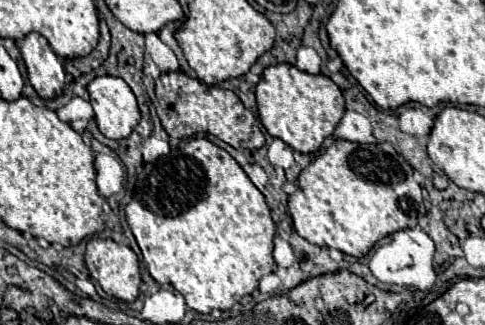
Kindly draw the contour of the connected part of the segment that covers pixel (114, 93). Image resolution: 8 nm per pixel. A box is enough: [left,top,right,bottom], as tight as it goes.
[88,75,140,139]

